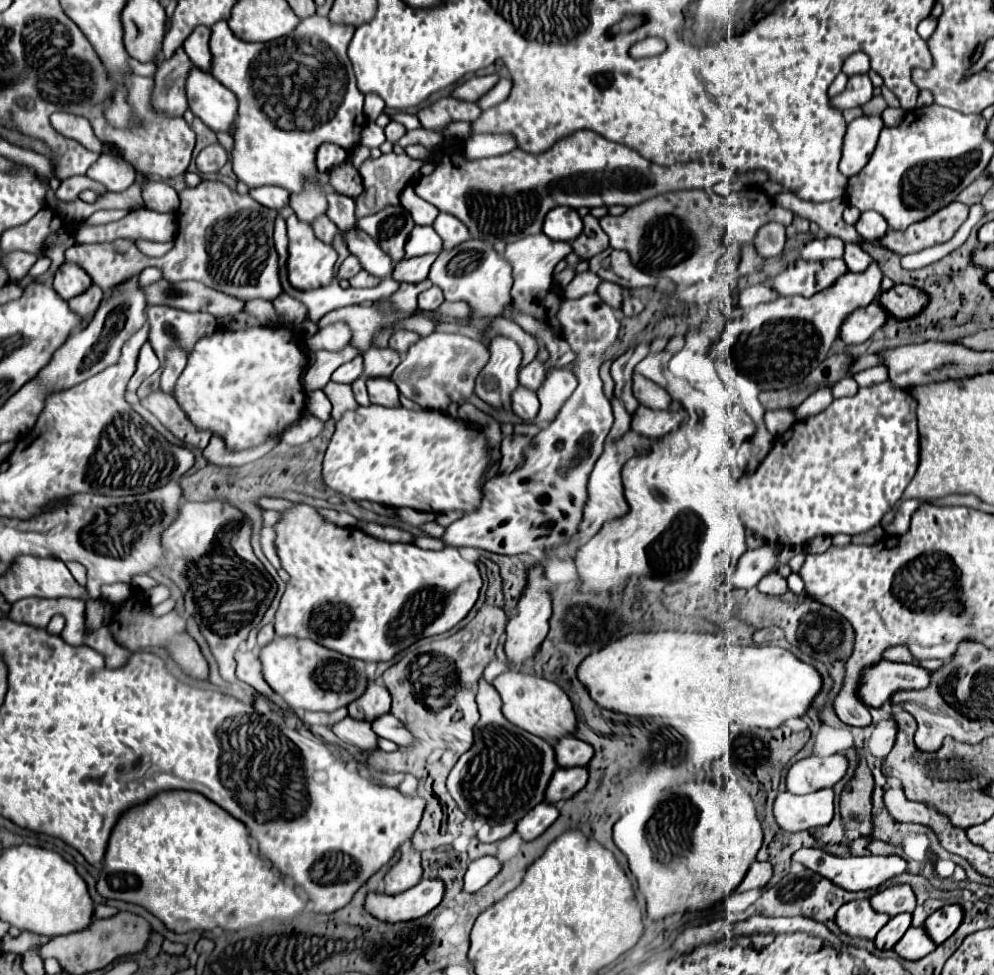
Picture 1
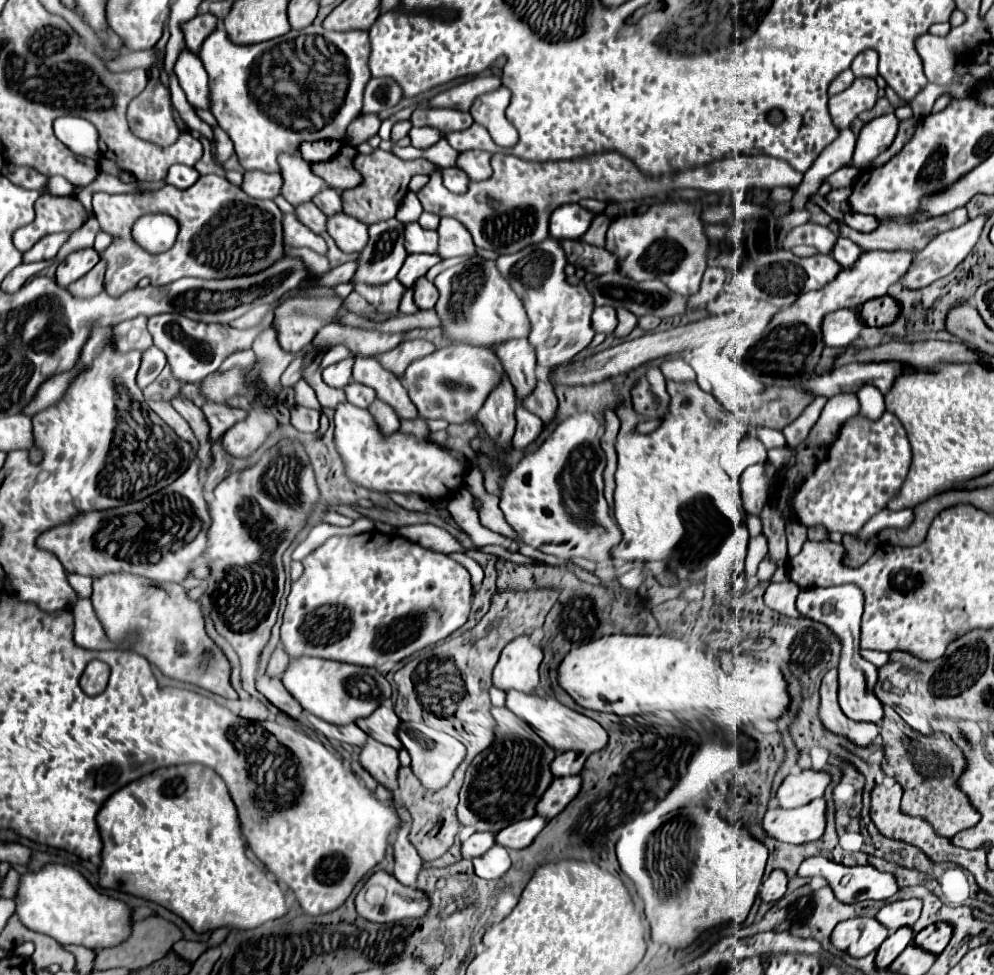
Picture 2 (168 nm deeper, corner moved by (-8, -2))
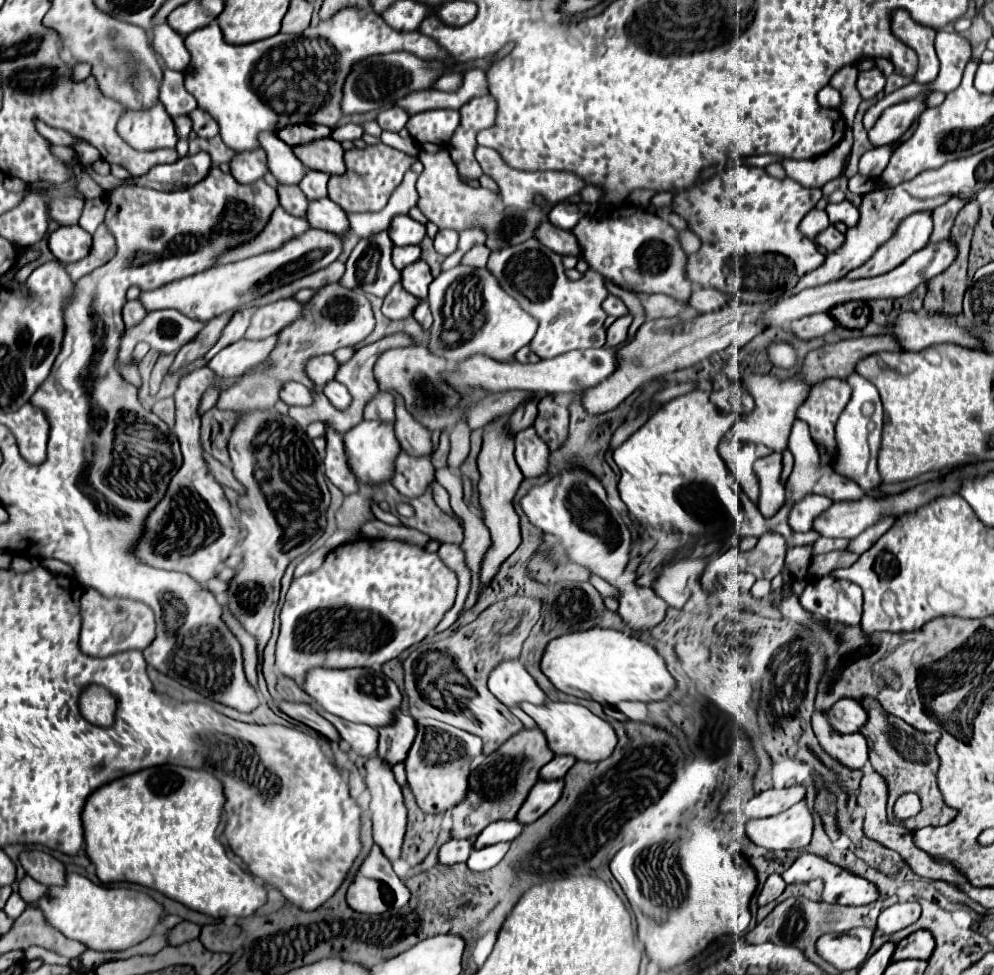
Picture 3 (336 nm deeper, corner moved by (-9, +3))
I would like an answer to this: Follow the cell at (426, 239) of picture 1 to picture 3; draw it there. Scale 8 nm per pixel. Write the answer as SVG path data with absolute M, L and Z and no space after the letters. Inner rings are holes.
M397 214L391 220L391 228L387 230L395 246L407 246L407 244L419 244L425 238L425 226L415 222L407 214Z

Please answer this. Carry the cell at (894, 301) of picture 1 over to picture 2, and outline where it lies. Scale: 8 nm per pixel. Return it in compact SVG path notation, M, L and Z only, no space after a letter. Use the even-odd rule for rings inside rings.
M884 295L884 297L866 301L858 311L860 311L860 317L866 321L866 325L884 327L884 325L890 325L894 317L898 317L898 301L894 301L894 297L890 295Z

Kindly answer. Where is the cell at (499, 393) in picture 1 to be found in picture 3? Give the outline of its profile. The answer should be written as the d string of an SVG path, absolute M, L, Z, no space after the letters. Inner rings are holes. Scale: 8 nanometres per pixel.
M499 418L489 424L487 434L485 434L485 442L483 442L483 450L477 458L479 472L481 472L481 480L477 486L479 506L481 506L481 514L483 514L483 524L487 526L489 534L491 534L491 544L481 560L481 572L479 572L481 592L493 580L495 572L499 572L503 560L507 560L507 556L511 556L511 552L515 552L515 548L521 544L519 514L513 508L513 498L515 498L517 488L523 480L523 474L513 458L513 438L507 434L505 422L507 422L507 418Z

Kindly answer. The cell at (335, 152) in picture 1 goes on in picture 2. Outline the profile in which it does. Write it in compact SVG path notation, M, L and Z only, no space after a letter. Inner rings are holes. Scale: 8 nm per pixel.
M328 139L328 141L314 141L314 143L302 143L300 145L300 153L302 159L306 159L308 163L320 163L320 161L330 161L340 153L342 143Z

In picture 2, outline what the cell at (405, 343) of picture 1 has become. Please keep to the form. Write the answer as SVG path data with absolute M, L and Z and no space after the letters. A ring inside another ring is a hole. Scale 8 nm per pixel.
M414 339L414 341L404 341L400 343L396 349L392 349L390 353L382 353L376 359L392 373L396 373L398 377L402 377L402 373L406 371L406 367L424 355L430 355L436 347L430 341L424 339Z

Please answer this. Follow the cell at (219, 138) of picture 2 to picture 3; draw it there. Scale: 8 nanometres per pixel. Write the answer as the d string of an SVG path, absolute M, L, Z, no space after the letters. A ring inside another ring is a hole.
M195 108L195 110L189 114L189 118L191 118L191 124L193 124L193 132L195 132L197 136L201 136L201 138L213 138L213 136L219 134L219 126L217 126L217 122L209 116L207 110Z

